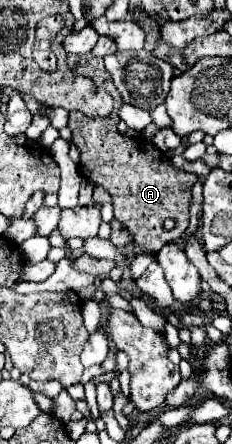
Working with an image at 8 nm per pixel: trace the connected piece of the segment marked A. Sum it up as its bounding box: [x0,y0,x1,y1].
[69,106,197,255]

